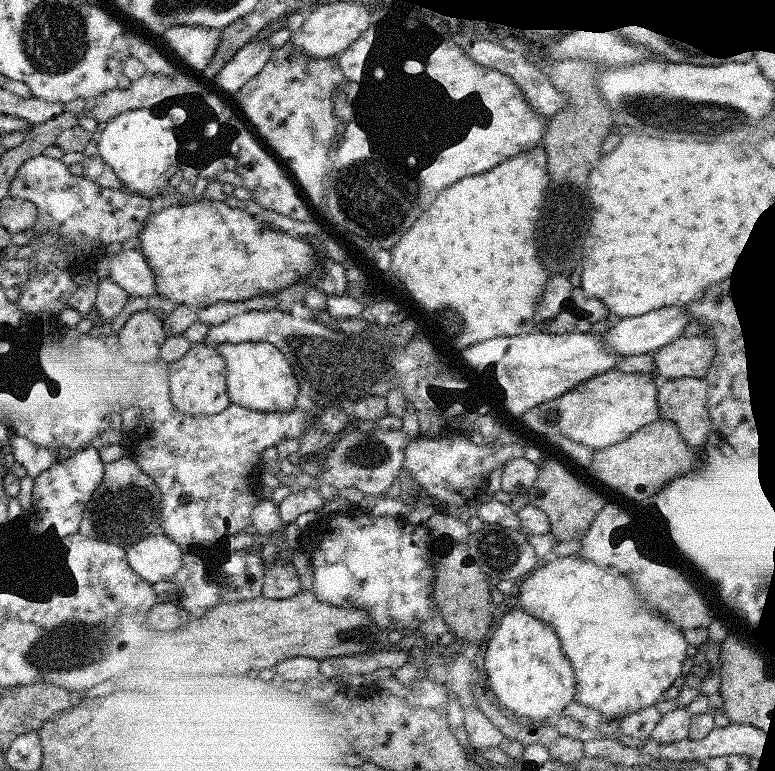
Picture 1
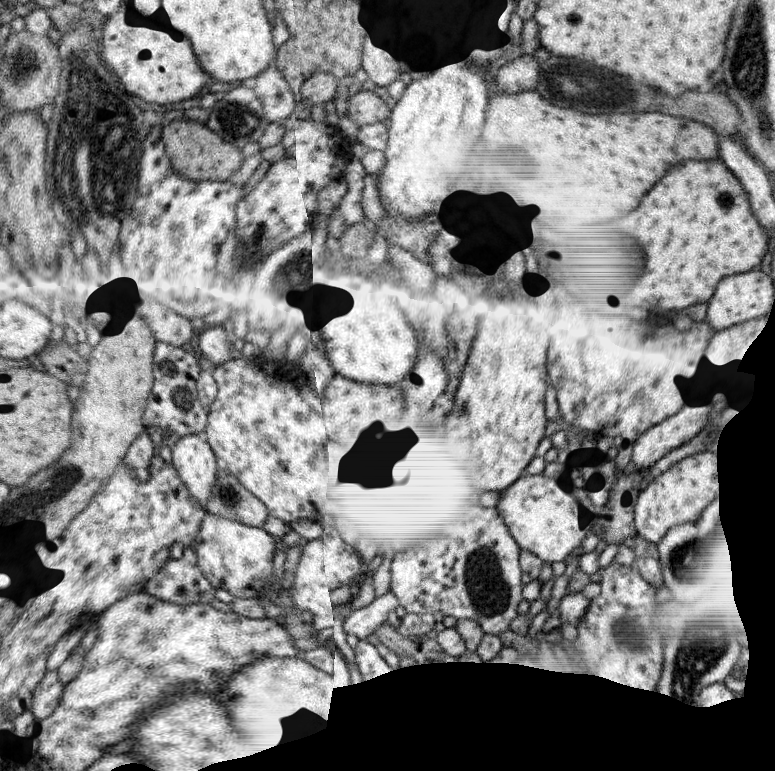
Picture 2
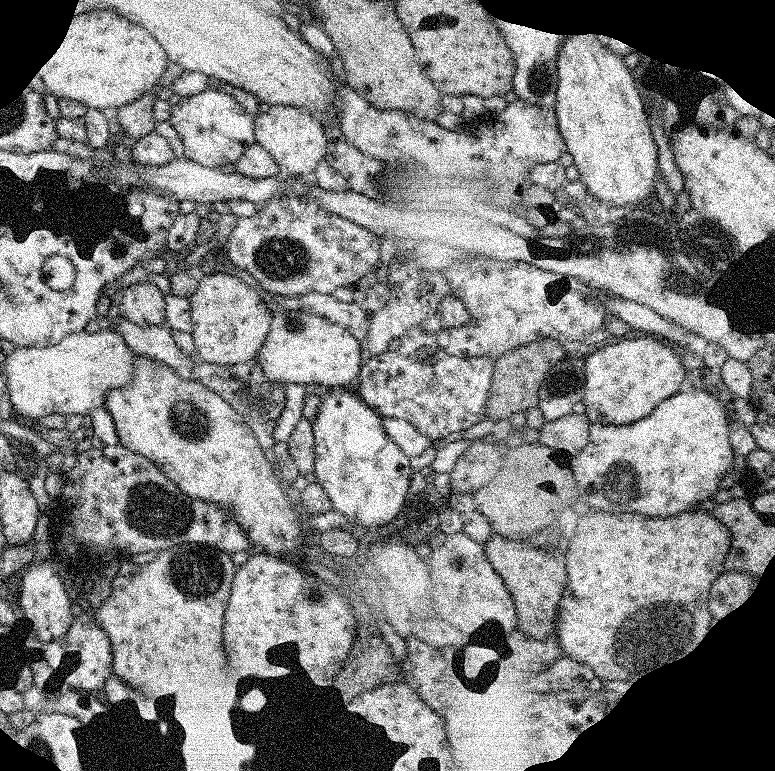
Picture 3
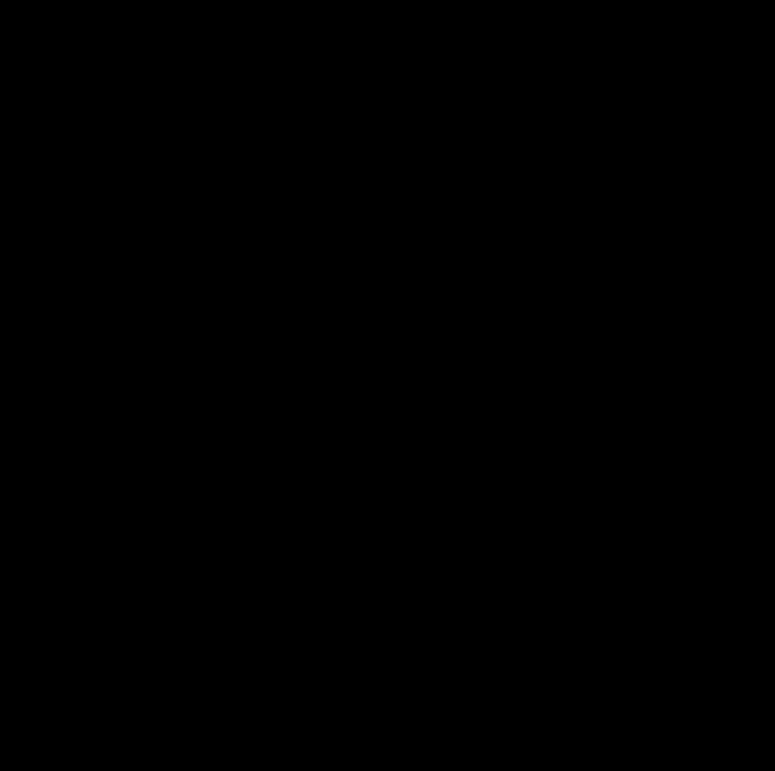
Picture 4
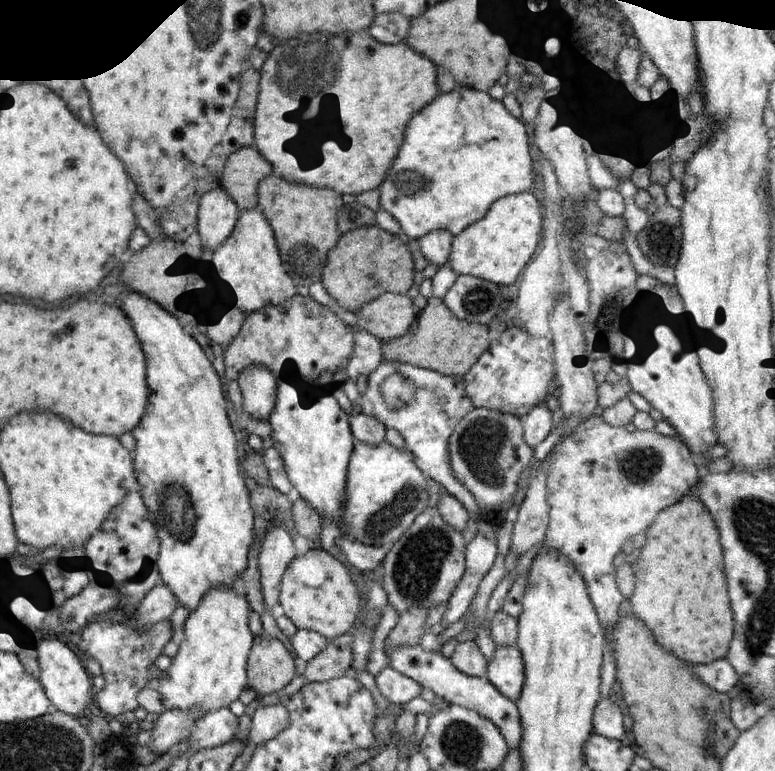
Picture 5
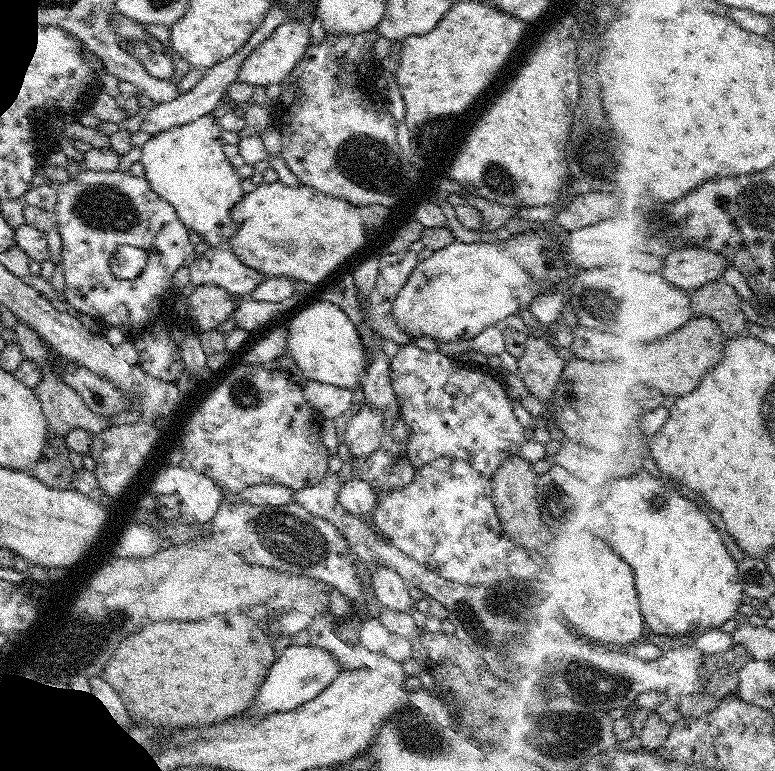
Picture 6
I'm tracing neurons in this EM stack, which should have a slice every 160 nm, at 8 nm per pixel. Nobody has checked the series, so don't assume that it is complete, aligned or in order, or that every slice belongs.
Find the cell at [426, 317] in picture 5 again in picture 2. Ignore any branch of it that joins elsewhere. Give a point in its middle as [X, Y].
[195, 151]

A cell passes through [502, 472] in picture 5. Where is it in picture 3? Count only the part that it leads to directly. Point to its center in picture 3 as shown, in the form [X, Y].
[414, 294]

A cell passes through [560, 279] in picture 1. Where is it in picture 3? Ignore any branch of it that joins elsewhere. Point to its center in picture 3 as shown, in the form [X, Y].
[397, 614]

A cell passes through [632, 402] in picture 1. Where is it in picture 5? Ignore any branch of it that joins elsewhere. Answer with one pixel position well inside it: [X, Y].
[246, 269]

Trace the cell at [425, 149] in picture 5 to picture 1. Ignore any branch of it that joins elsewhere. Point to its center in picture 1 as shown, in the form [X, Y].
[625, 657]

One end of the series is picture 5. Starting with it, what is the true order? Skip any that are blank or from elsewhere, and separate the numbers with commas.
5, 3, 6, 2, 1

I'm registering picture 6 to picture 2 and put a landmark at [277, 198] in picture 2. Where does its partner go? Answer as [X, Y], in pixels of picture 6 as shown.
[482, 432]

